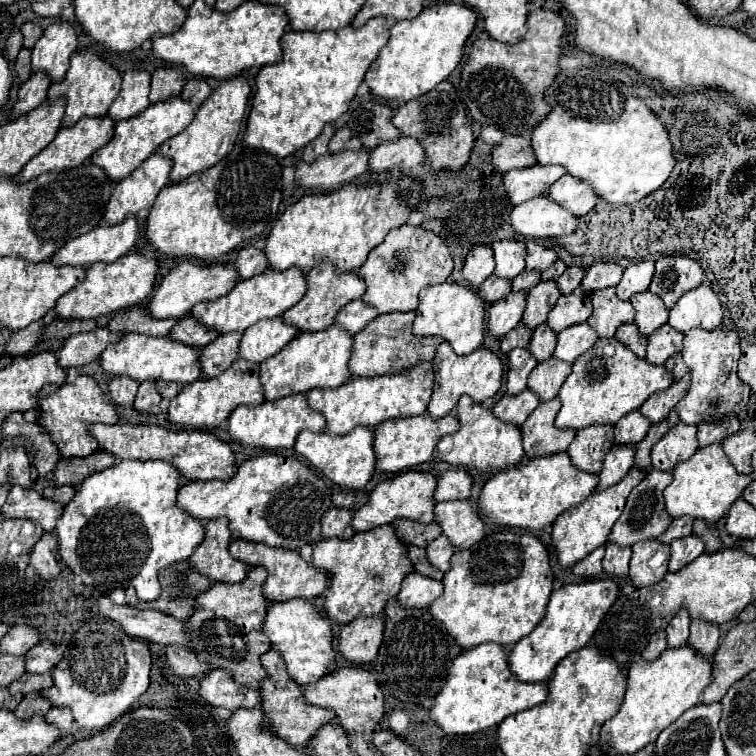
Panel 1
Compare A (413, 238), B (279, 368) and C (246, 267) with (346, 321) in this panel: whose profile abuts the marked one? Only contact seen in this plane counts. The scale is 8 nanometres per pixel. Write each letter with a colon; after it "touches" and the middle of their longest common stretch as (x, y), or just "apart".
A: touches (369, 305)
B: touches (342, 328)
C: apart

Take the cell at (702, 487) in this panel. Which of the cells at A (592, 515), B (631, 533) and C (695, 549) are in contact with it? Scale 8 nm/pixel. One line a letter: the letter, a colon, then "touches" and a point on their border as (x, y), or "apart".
A: apart
B: touches (664, 500)
C: apart

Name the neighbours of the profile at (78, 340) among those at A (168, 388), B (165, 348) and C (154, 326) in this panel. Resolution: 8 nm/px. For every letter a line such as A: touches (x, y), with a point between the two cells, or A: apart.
A: apart
B: touches (109, 345)
C: touches (114, 331)

